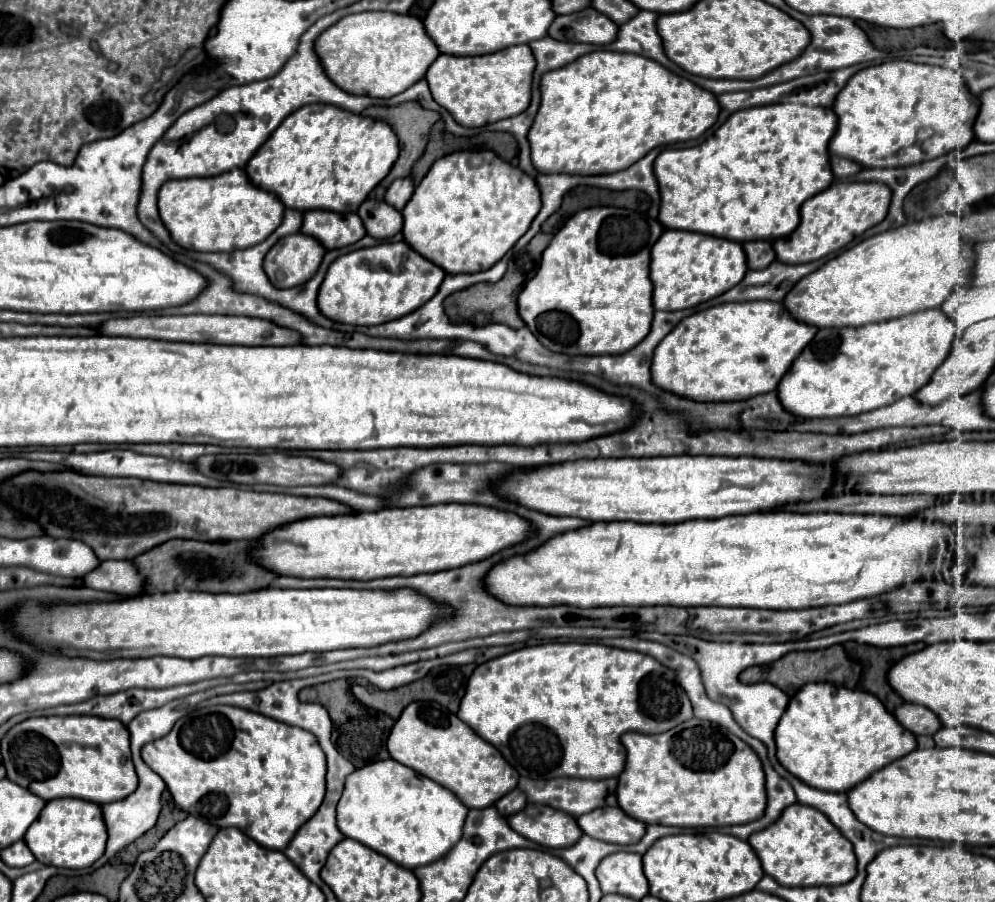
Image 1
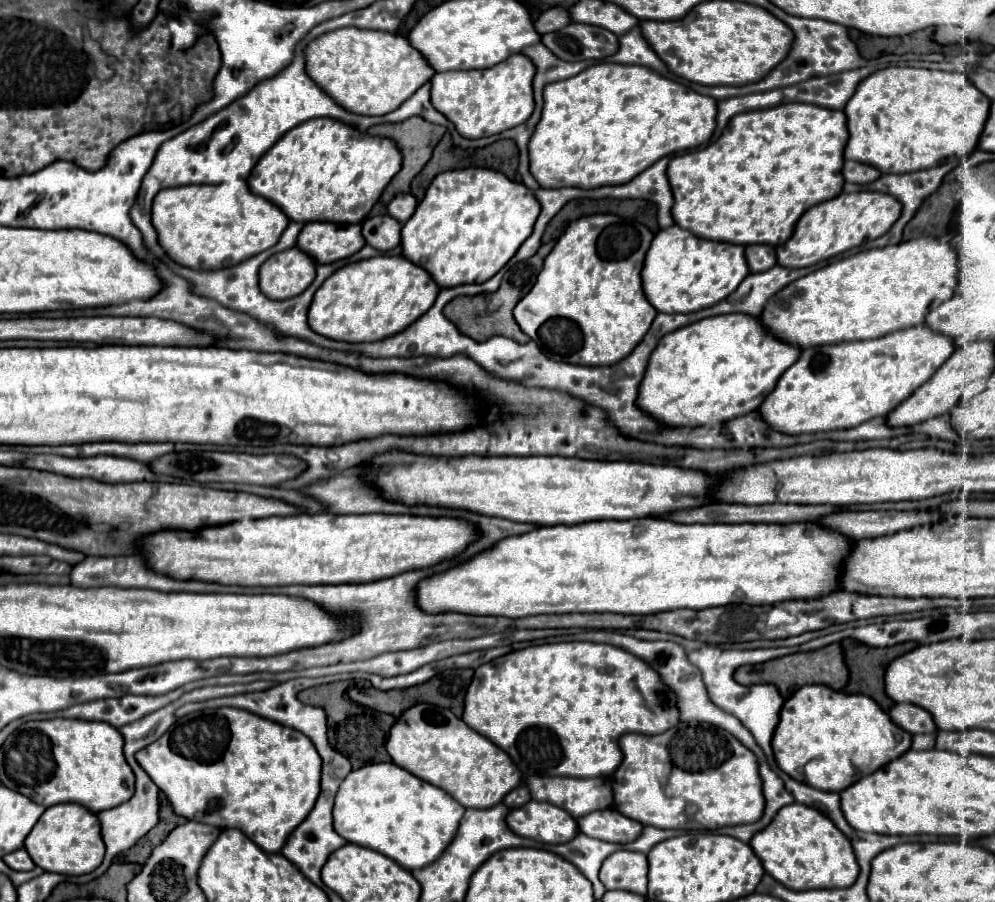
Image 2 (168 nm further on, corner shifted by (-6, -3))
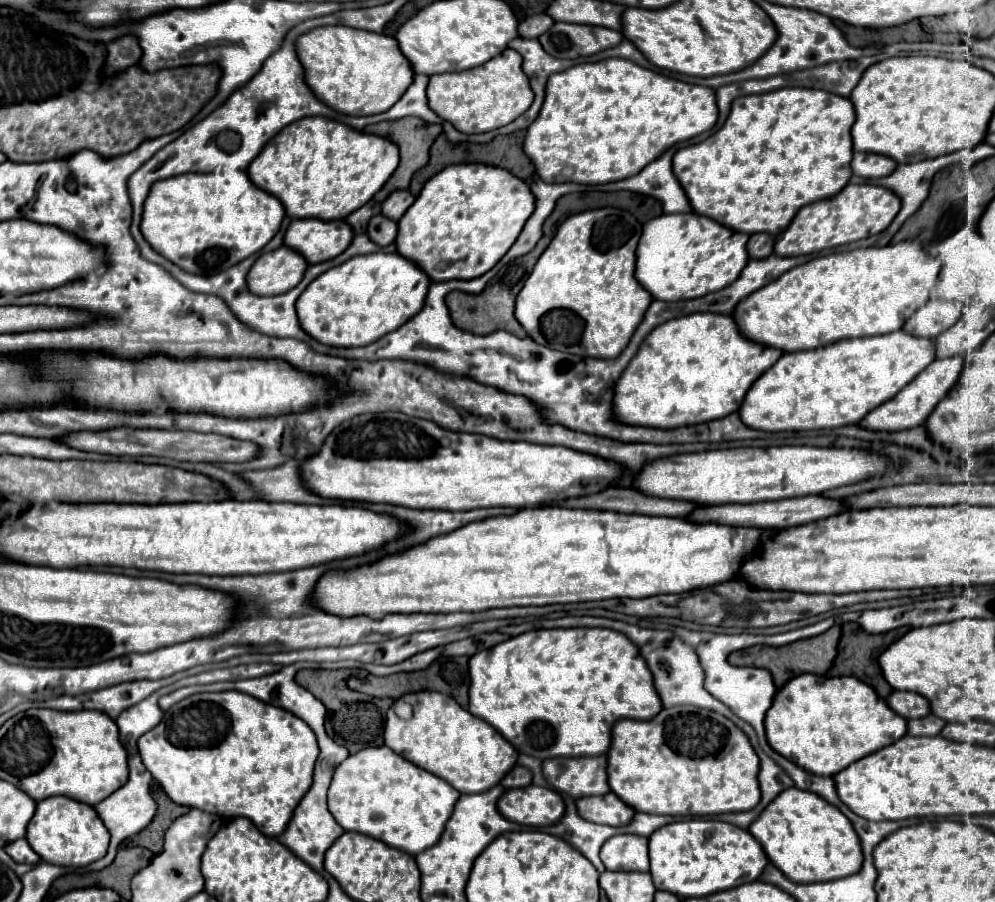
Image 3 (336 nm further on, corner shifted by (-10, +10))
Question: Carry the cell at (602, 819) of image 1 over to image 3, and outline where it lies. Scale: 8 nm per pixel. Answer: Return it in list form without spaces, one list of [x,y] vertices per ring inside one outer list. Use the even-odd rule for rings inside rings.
[[[607,793],[603,797],[583,797],[577,801],[577,811],[583,819],[591,823],[621,827],[631,823],[635,809],[623,803],[615,793]]]

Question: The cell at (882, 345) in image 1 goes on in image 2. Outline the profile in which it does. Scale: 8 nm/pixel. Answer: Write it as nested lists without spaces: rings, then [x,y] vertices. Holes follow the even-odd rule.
[[[925,324],[877,340],[807,348],[777,380],[775,390],[765,396],[757,412],[769,428],[791,436],[855,428],[867,420],[887,416],[925,384],[953,352],[953,340],[931,332]]]

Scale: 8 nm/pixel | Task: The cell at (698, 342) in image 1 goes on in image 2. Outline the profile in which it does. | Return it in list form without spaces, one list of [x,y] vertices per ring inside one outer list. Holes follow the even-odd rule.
[[[727,314],[699,320],[691,326],[683,326],[659,340],[651,360],[647,364],[645,378],[639,384],[637,404],[653,420],[669,428],[695,428],[727,422],[737,416],[745,416],[759,408],[763,398],[773,392],[779,376],[797,360],[799,348],[773,338],[757,318],[743,314]]]

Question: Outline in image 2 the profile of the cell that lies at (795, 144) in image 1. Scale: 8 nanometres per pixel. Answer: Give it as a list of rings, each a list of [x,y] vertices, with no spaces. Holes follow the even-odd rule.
[[[789,102],[737,114],[729,120],[717,142],[703,150],[679,154],[669,162],[667,178],[675,198],[673,218],[681,228],[715,242],[735,242],[741,246],[785,244],[805,210],[841,194],[843,148],[847,138],[844,111],[829,110],[815,104]]]

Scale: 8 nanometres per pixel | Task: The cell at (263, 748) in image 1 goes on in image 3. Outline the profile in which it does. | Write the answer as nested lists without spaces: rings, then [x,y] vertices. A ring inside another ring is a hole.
[[[239,691],[197,693],[179,701],[165,713],[155,729],[147,731],[137,741],[137,745],[145,767],[161,783],[171,801],[221,817],[247,817],[259,831],[271,837],[285,831],[295,807],[311,789],[319,755],[317,737],[303,719]]]

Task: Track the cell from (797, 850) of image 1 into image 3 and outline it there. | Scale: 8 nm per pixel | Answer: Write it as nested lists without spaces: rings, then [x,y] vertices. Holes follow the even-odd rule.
[[[791,787],[751,823],[749,833],[763,845],[769,861],[791,881],[815,883],[853,875],[861,869],[863,853],[851,821],[819,795]]]

